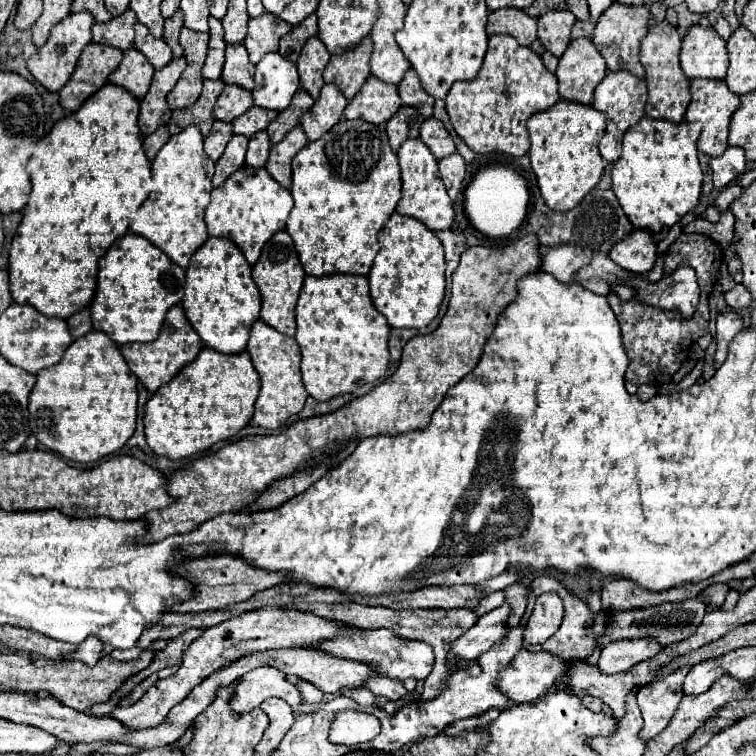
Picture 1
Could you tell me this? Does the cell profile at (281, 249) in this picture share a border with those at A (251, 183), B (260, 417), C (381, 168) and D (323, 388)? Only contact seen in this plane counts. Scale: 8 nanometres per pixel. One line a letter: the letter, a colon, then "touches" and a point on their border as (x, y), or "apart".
A: touches (266, 242)
B: touches (275, 328)
C: touches (296, 251)
D: touches (296, 305)

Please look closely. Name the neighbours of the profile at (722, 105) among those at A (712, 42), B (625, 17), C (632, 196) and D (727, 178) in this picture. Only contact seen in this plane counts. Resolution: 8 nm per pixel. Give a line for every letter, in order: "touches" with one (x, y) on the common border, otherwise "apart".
A: touches (707, 78)
B: apart
C: touches (696, 121)
D: touches (721, 154)

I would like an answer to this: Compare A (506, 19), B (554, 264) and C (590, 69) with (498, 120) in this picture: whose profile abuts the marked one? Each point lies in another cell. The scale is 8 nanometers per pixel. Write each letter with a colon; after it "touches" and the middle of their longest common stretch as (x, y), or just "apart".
A: touches (510, 36)
B: apart
C: touches (557, 85)

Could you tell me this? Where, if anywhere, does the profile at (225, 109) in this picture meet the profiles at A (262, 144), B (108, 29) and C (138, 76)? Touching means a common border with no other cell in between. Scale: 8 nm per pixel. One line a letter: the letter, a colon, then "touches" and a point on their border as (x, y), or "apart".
A: apart
B: apart
C: apart

